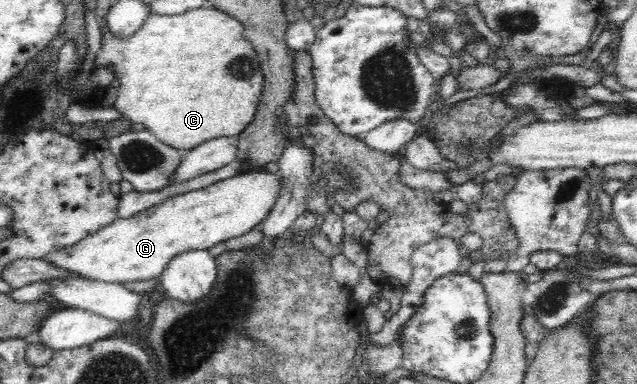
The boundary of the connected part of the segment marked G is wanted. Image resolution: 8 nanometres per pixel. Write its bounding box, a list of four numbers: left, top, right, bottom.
[42,170,281,285]

